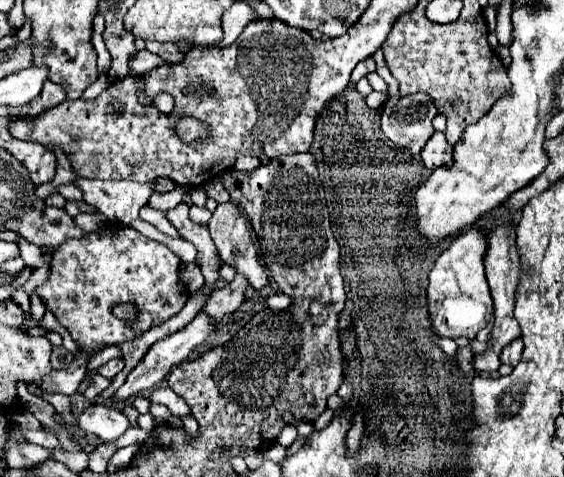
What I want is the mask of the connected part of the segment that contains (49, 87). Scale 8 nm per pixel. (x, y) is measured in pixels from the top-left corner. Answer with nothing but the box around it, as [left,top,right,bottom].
[23,81,65,117]

